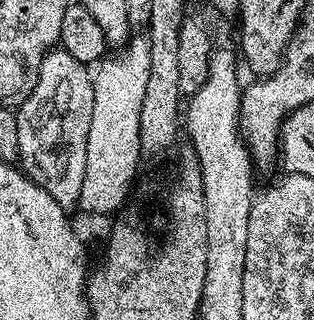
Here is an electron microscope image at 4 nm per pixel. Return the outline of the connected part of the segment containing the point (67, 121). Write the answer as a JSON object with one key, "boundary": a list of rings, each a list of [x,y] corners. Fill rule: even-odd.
{"boundary":[[[62,46],[48,52],[41,62],[41,70],[37,74],[37,86],[33,86],[33,94],[18,105],[17,146],[19,147],[18,163],[27,177],[45,194],[53,198],[65,209],[71,210],[79,203],[81,186],[85,182],[85,162],[87,161],[87,143],[89,142],[89,126],[93,114],[93,72],[88,65],[77,62],[73,54],[69,54]]]}

